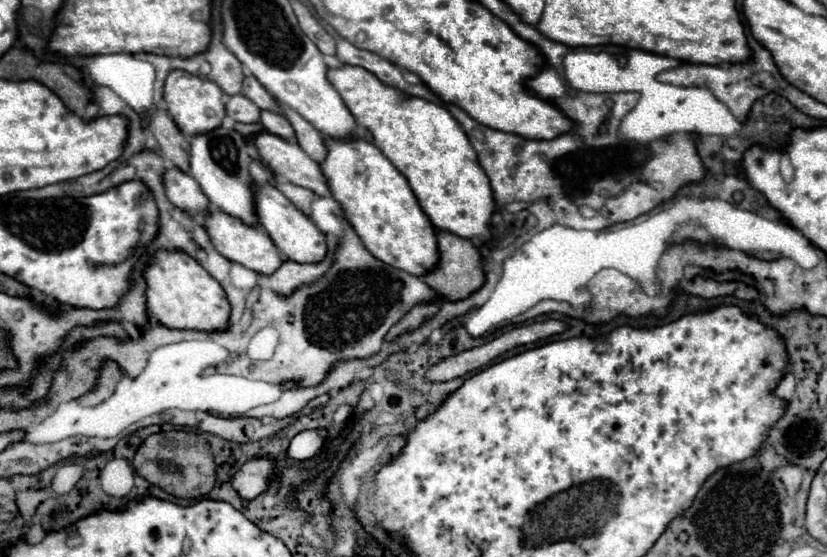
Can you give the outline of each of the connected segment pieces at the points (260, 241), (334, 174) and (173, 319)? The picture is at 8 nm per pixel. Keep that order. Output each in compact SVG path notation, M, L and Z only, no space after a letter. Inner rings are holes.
M212 210L212 214L208 214L208 218L206 218L206 230L212 238L212 244L216 246L216 250L224 258L238 262L238 264L242 264L242 266L246 266L258 274L264 274L264 276L274 274L284 262L278 248L274 246L272 238L268 236L268 232L262 226L246 226L234 216L228 216L220 210Z
M364 138L326 140L328 156L322 172L328 178L330 192L342 204L344 214L360 240L372 250L372 256L384 264L404 270L416 278L432 272L440 262L436 246L436 230L418 204L408 180L392 166L392 162Z
M158 250L156 254L154 254L154 258L150 260L150 264L148 264L148 268L146 268L146 272L144 272L144 278L146 278L146 282L148 282L148 290L146 290L146 298L147 298L147 312L149 319L153 318L154 321L157 321L158 324L152 325L164 325L166 328L174 328L174 330L198 330L198 332L220 332L220 330L226 330L228 328L228 322L230 322L230 302L228 302L228 298L226 298L226 292L222 290L222 286L196 262L196 260L192 260L188 254L184 254L184 252L178 252L178 250L174 250L174 252L166 252L166 250Z

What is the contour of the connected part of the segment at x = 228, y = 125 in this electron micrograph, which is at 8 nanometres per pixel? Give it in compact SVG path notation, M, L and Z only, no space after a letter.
M230 96L226 102L226 116L220 128L233 130L236 123L256 124L260 122L260 108L246 96Z

